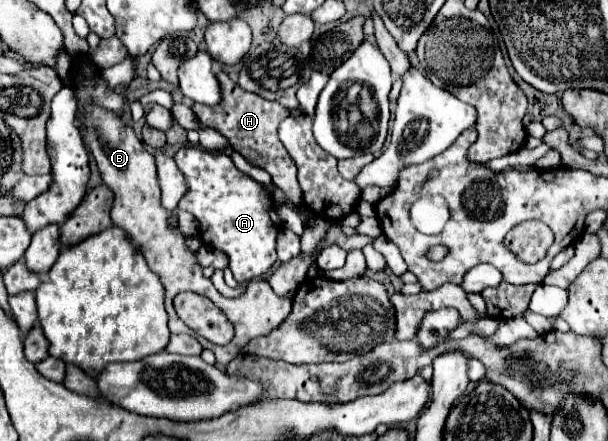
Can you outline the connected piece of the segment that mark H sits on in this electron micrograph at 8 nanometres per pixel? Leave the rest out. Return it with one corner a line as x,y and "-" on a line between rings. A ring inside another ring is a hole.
218,72
216,78
220,82
222,100
216,106
194,104
192,110
194,110
196,118
204,126
210,126
210,128
218,130
222,136
226,136
230,140
230,146
236,152
240,152
246,160
250,160
254,166
260,166
266,172
270,172
274,186
280,188
292,204
300,206
302,204
302,190
300,190
298,180
296,180
296,164
292,162
290,154
286,152
286,148
282,146
282,142
278,140
278,134
276,134
278,124
290,114
290,110
280,106
278,102
268,102
268,100
260,98
258,94
240,90
240,86
234,84
226,76
226,72

